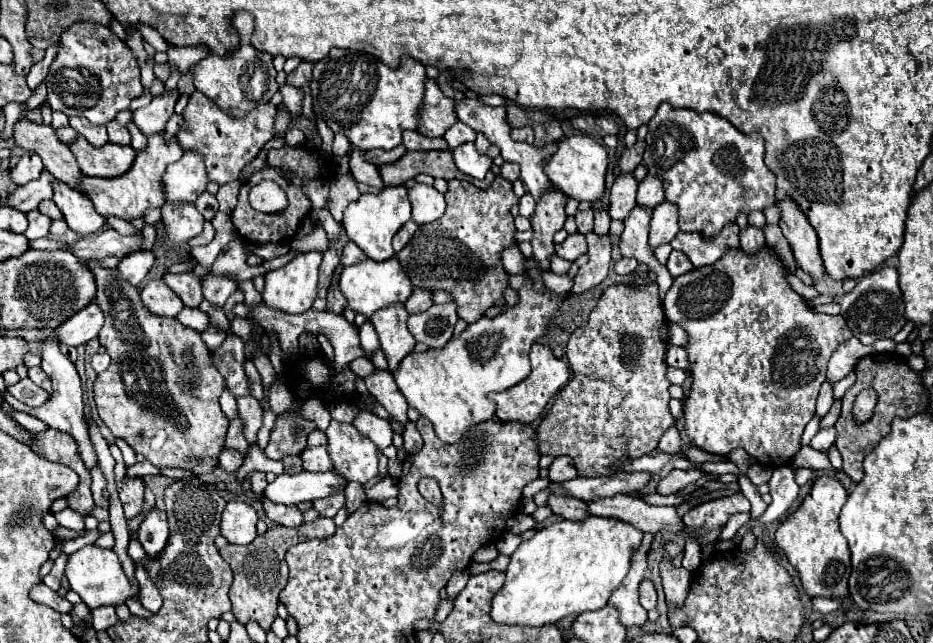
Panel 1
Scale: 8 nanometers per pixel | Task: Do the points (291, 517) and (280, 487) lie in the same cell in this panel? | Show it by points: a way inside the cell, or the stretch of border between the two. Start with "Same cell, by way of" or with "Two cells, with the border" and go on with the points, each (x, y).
Two cells, with the border (264, 499), (269, 499), (271, 500), (271, 502), (277, 504), (284, 504), (285, 506), (297, 505)

